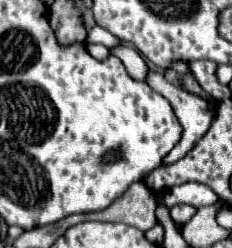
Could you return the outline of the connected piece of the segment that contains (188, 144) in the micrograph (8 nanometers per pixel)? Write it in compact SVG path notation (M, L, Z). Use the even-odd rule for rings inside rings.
M150 68L146 82L152 90L156 90L158 94L162 94L164 98L170 100L178 120L182 122L184 132L182 132L178 146L174 146L170 150L170 154L166 154L166 158L162 160L162 164L176 162L194 146L194 142L198 138L202 138L202 134L206 134L206 130L210 128L210 122L212 122L212 108L206 100L202 100L194 94L188 94L188 92L180 90L178 86L174 86L172 82L168 82L164 72Z

